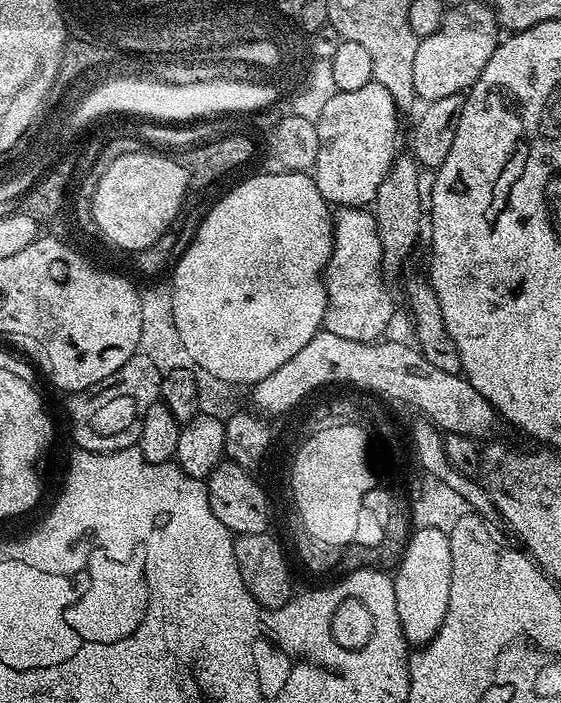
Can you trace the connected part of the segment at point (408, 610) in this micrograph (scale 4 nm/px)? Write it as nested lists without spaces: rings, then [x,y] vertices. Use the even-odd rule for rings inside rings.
[[[416,528],[409,535],[404,557],[395,569],[392,582],[394,598],[402,634],[409,645],[429,644],[446,618],[452,581],[452,555],[448,537],[449,533],[443,528]]]

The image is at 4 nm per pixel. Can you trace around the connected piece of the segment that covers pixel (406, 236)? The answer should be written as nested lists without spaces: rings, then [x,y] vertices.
[[[411,154],[397,155],[392,169],[382,178],[374,201],[374,215],[378,226],[378,238],[382,242],[383,267],[400,268],[408,260],[416,239],[420,236],[420,211],[422,205],[418,196],[418,176],[421,167]]]

